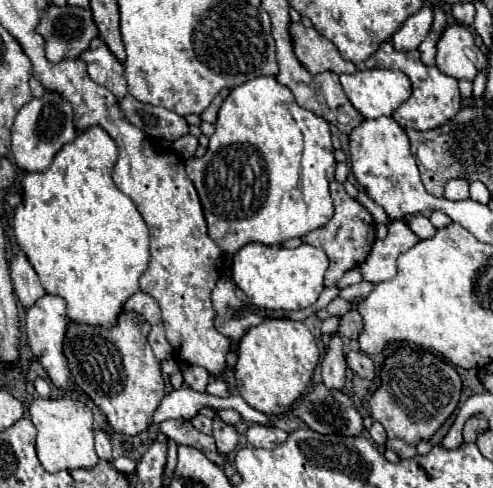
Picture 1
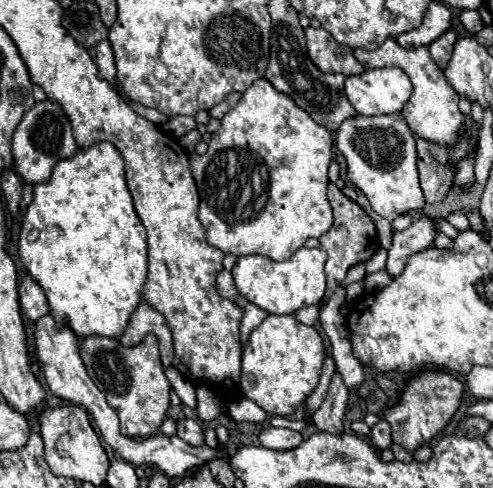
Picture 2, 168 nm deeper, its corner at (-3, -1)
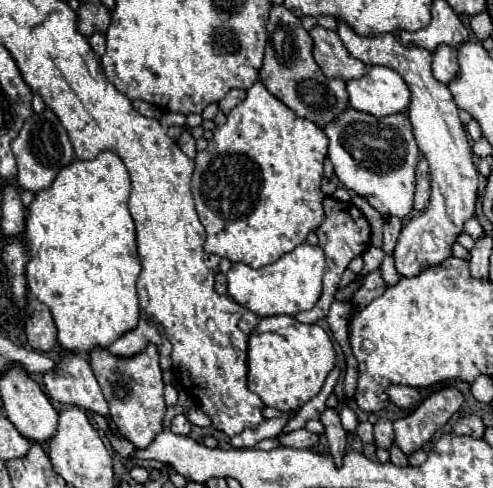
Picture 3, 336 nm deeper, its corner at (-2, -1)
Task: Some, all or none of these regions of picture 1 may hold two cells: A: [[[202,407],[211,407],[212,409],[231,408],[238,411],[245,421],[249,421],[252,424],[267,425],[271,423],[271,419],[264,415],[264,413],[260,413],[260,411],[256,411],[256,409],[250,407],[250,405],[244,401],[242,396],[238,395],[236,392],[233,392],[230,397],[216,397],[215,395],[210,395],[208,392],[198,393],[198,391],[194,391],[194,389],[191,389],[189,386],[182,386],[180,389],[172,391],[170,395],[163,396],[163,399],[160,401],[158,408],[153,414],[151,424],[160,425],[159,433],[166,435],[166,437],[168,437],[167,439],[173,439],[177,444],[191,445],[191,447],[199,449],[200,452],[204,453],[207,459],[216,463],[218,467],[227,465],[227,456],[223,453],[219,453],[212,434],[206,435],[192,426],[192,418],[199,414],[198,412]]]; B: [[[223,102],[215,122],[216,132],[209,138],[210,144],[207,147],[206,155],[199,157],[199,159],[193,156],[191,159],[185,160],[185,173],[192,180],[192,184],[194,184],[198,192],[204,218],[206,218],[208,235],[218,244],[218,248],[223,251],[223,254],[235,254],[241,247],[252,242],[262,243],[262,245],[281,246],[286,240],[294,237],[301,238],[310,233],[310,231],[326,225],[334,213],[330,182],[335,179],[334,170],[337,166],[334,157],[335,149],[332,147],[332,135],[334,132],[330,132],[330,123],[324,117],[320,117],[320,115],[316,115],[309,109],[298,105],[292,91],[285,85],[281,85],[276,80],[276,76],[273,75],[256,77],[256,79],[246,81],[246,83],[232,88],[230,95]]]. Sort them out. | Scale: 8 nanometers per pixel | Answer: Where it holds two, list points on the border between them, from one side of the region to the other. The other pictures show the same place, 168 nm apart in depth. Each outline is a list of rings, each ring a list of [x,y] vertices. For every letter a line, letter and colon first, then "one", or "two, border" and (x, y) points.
A: two, border (190, 420), (183, 418), (166, 419), (158, 424)
B: one

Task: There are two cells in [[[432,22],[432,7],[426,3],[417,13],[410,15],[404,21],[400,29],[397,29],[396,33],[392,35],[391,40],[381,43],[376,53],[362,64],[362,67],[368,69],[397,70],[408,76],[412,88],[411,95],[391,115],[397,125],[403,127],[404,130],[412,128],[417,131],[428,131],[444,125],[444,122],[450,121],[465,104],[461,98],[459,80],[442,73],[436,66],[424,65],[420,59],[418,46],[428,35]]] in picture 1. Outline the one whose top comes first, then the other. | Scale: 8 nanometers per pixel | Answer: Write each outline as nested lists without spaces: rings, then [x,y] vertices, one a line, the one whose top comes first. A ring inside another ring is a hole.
[[[428,3],[417,13],[410,15],[391,37],[396,51],[418,50],[418,46],[426,38],[433,22],[432,7]]]
[[[391,40],[381,43],[376,53],[370,56],[362,64],[362,67],[397,70],[408,76],[412,88],[411,95],[391,115],[397,125],[403,127],[404,130],[412,128],[417,131],[428,131],[439,125],[444,125],[444,122],[450,121],[465,104],[465,101],[461,98],[459,80],[442,73],[436,66],[424,65],[417,50],[396,51]]]

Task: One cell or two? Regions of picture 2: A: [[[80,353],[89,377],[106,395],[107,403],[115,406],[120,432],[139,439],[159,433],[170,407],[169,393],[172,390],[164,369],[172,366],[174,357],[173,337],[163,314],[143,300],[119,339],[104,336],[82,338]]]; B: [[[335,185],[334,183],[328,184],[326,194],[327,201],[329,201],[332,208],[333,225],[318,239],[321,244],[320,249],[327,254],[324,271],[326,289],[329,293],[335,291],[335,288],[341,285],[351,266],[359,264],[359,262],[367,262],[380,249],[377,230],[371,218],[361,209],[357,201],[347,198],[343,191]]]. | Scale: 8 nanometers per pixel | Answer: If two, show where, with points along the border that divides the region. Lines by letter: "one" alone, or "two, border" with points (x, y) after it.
A: two, border (118, 339), (124, 346), (132, 346), (151, 333), (157, 340), (159, 358), (164, 368)
B: one

